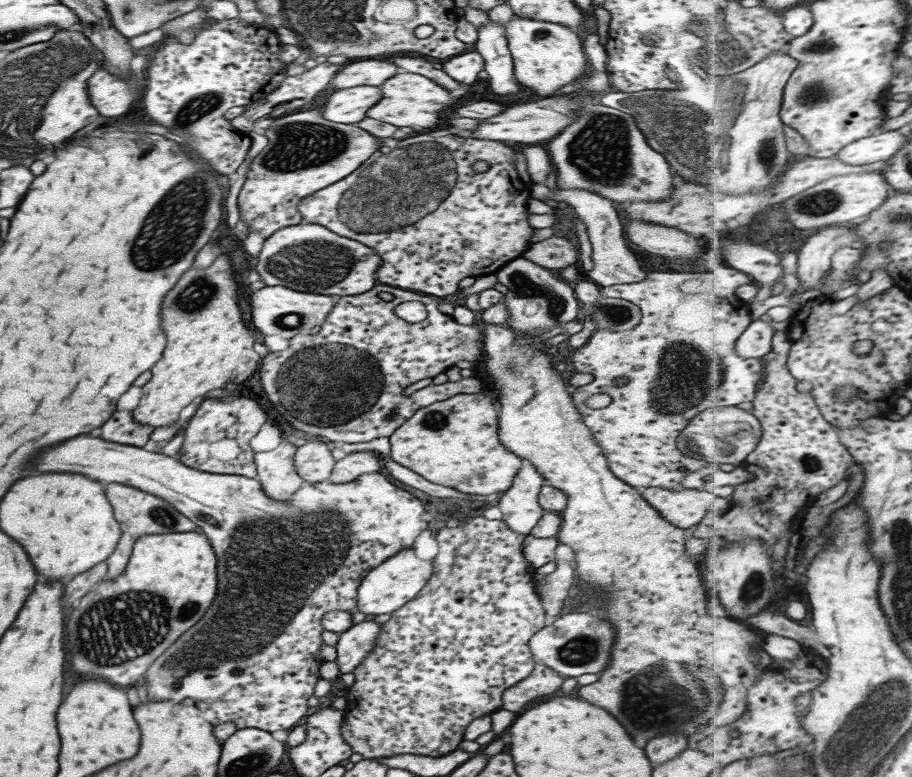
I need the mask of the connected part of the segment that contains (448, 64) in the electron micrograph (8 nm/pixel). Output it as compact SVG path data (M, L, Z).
M468 49L465 53L448 58L441 70L456 83L473 84L483 74L483 58L477 51Z

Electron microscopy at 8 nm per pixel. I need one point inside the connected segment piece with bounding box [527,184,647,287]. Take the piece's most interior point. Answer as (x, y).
(613, 263)

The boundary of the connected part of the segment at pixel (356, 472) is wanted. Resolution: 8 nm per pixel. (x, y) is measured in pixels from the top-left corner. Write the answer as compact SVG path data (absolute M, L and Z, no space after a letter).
M371 451L353 452L334 462L327 480L331 484L345 484L361 474L377 473L382 470L382 458Z

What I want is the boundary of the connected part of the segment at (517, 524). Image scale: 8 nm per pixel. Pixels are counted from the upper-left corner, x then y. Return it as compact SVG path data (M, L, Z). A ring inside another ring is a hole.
M527 460L519 468L513 484L504 490L496 503L501 512L501 520L509 529L519 534L530 534L531 529L543 515L543 509L537 502L541 486L545 484L543 475L534 470Z

